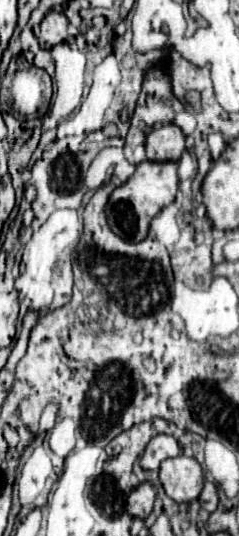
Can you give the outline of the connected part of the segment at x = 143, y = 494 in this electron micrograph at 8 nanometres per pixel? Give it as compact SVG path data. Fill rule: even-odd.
M142 482L128 496L128 506L126 506L128 514L134 516L134 518L142 518L144 520L152 512L152 508L154 508L154 498L156 498L156 492L150 486L150 482Z

